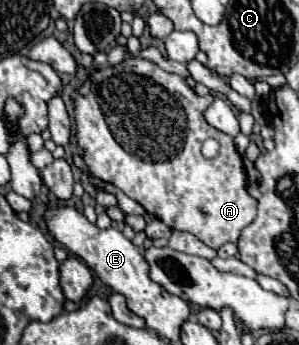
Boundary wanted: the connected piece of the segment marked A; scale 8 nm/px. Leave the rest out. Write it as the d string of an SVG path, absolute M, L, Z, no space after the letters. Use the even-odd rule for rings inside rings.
M127 58L127 60L123 60L121 64L117 64L117 66L113 68L113 76L109 76L107 80L97 82L97 80L95 80L95 74L91 74L91 76L81 84L81 88L77 90L77 96L75 96L75 138L77 138L77 146L79 146L79 150L81 150L81 156L83 156L85 164L87 164L87 170L89 170L95 178L117 186L117 188L119 188L121 192L125 192L129 198L137 200L137 202L147 210L147 214L159 218L159 220L161 220L163 224L167 224L171 230L191 232L191 234L197 236L201 242L205 242L209 248L215 248L215 250L217 250L217 248L223 246L225 242L237 242L241 230L243 230L247 224L253 222L253 218L255 218L255 214L257 214L257 200L251 198L251 196L247 194L245 168L243 168L243 160L241 160L239 152L235 150L233 136L219 132L217 128L213 128L213 126L207 124L207 120L205 120L205 108L209 108L209 106L213 104L213 100L215 100L215 98L213 98L211 94L207 94L207 96L197 96L197 94L183 82L181 76L169 74L169 72L161 70L157 64L153 64L153 62L149 62L149 60L143 60L143 58ZM207 138L215 138L215 140L219 140L219 144L221 144L219 156L215 156L215 158L211 158L211 160L203 158L203 154L201 154L201 144L203 144L203 140L207 140Z

